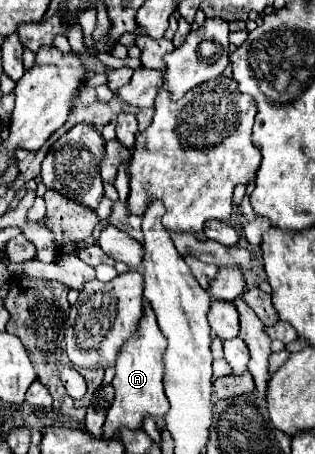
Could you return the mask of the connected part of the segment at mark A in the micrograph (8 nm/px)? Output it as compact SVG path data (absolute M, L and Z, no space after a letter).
M143 306L143 318L139 322L137 332L127 340L123 346L117 364L115 364L115 378L113 378L113 388L115 388L115 398L113 404L107 412L105 424L103 424L103 438L115 438L115 432L119 428L129 428L137 430L143 424L145 416L151 418L163 418L165 412L169 410L169 402L163 390L163 352L165 352L167 340L161 334L155 312L151 306Z

